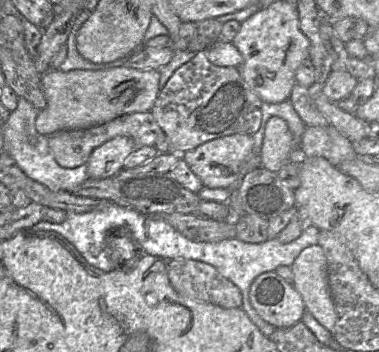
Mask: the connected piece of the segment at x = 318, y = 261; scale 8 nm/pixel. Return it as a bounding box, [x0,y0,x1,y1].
[291,244,337,331]

